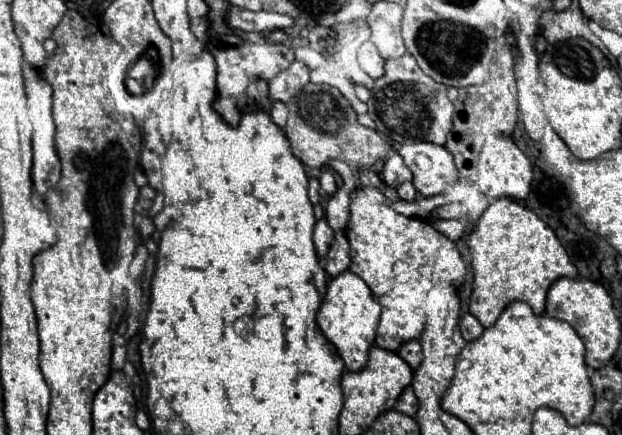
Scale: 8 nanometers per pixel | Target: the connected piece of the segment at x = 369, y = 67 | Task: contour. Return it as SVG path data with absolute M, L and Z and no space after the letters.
M367 45L367 53L365 53L363 59L361 59L363 71L365 71L371 79L379 79L379 77L385 73L383 65L385 65L385 61L379 57L377 49L375 49L373 45Z

